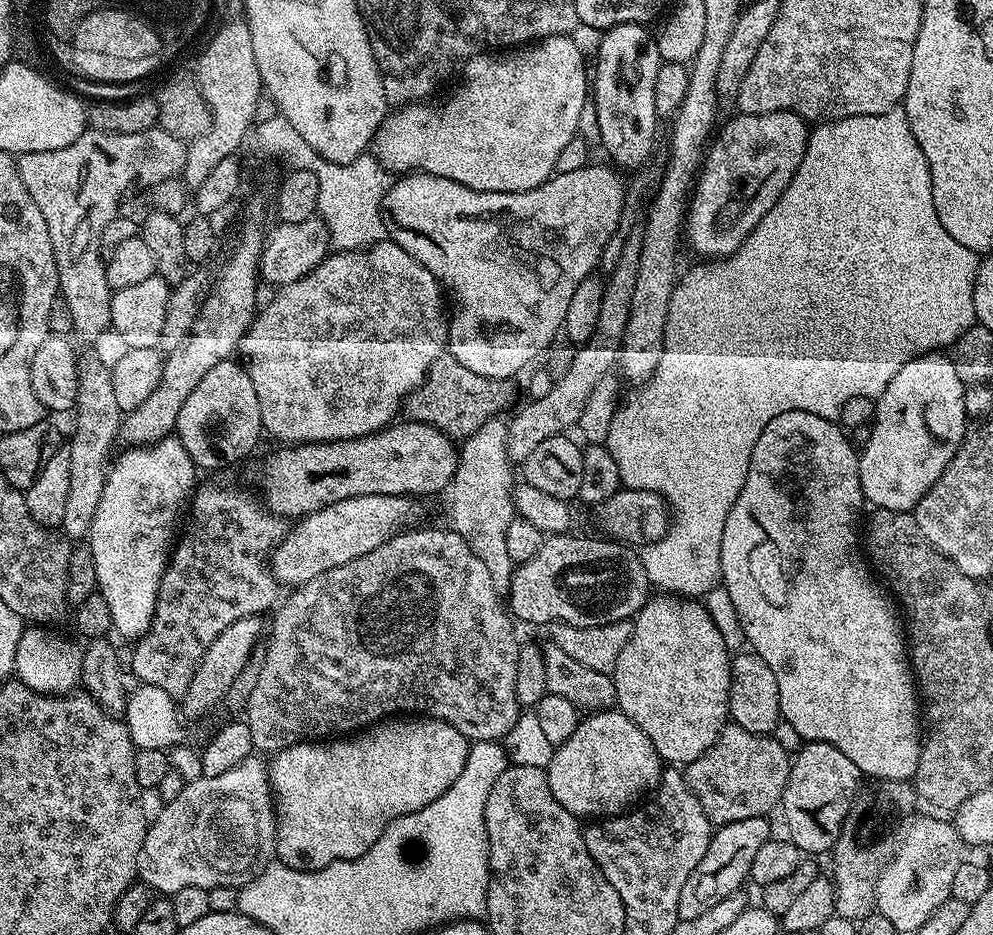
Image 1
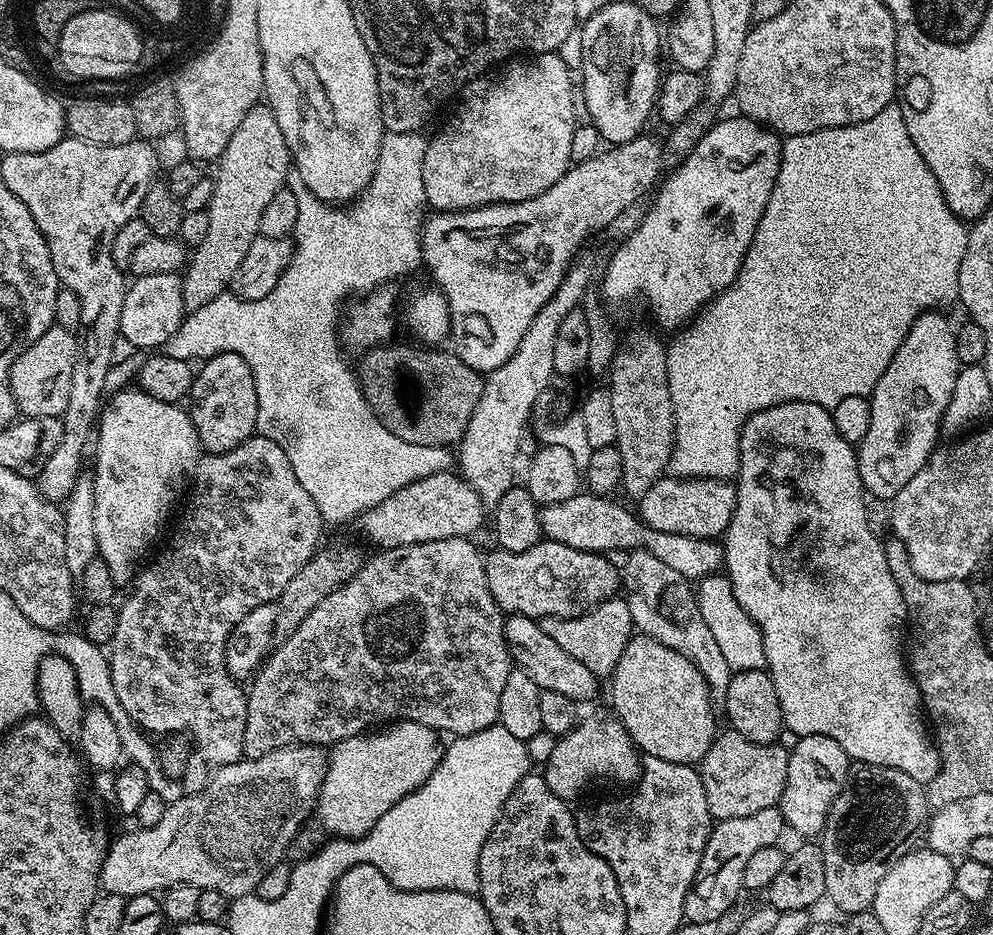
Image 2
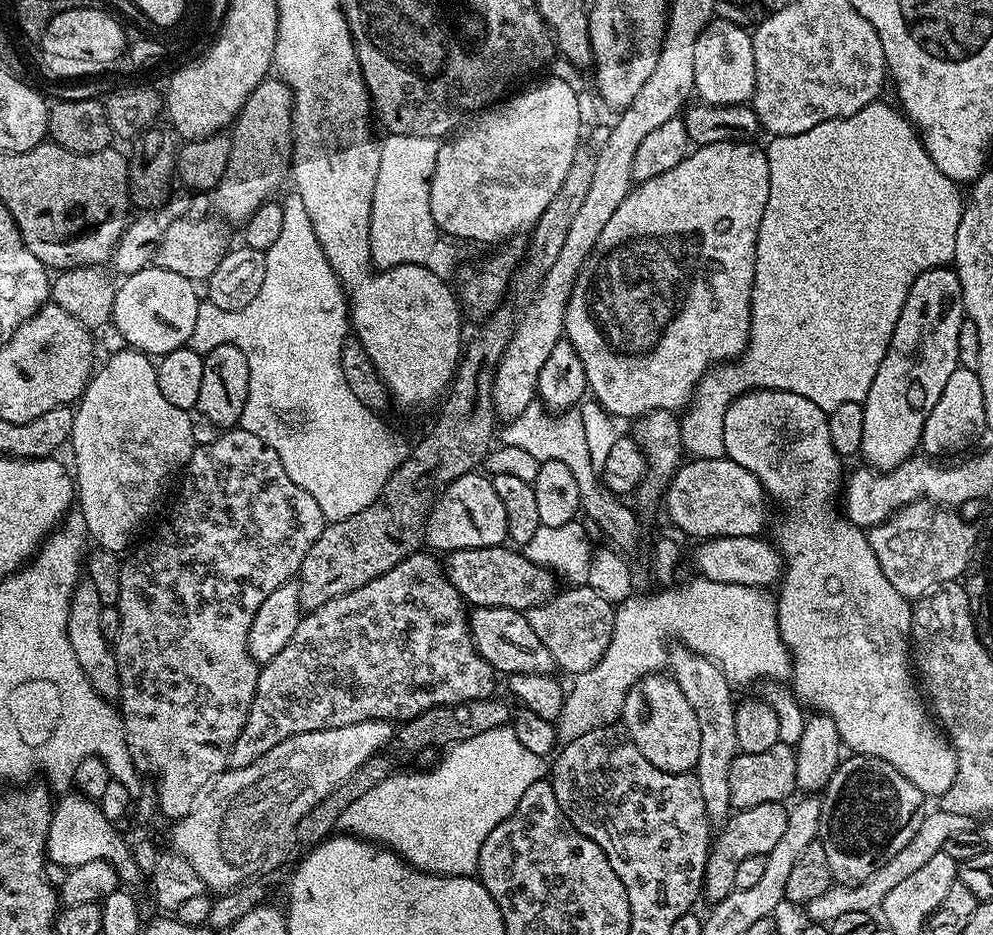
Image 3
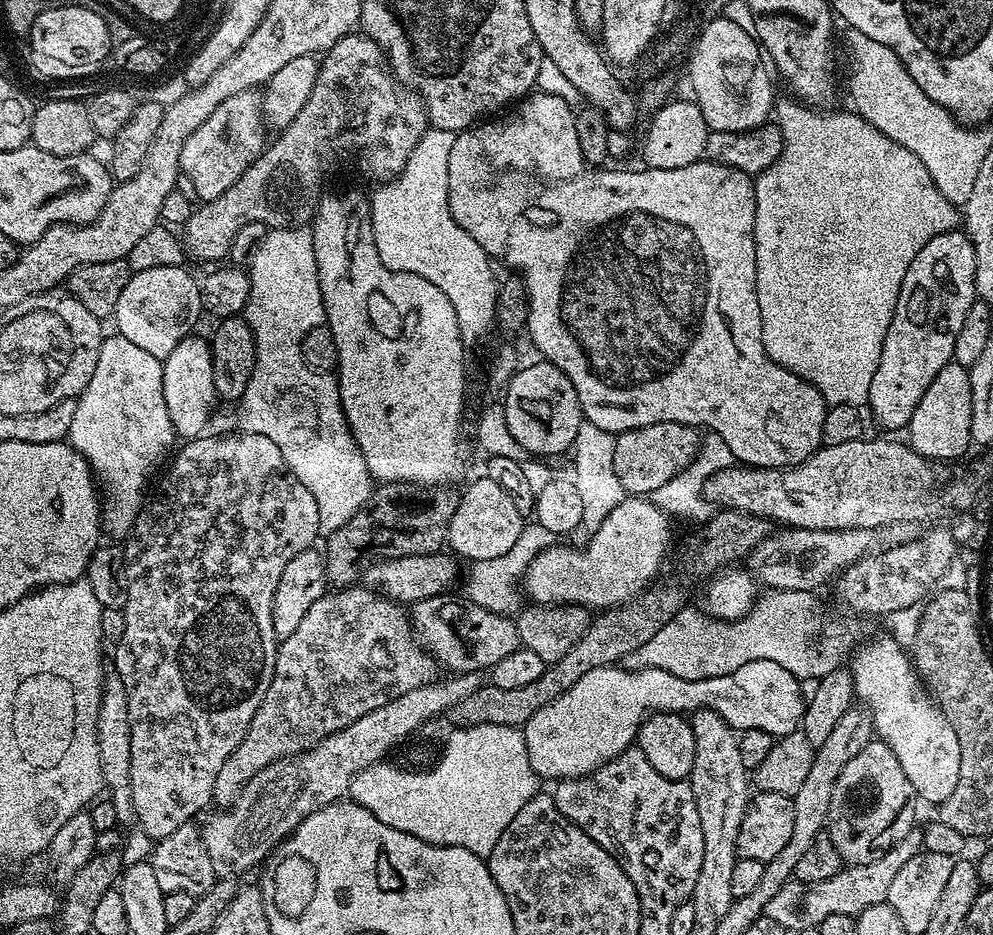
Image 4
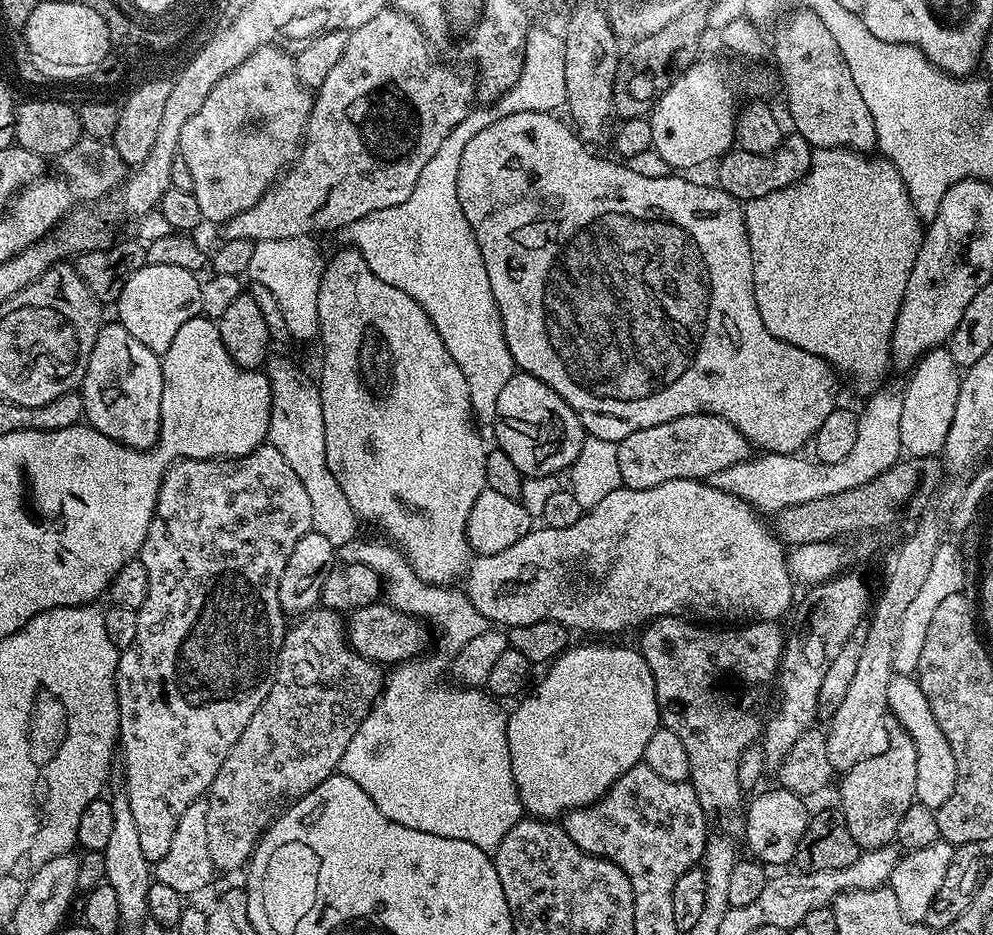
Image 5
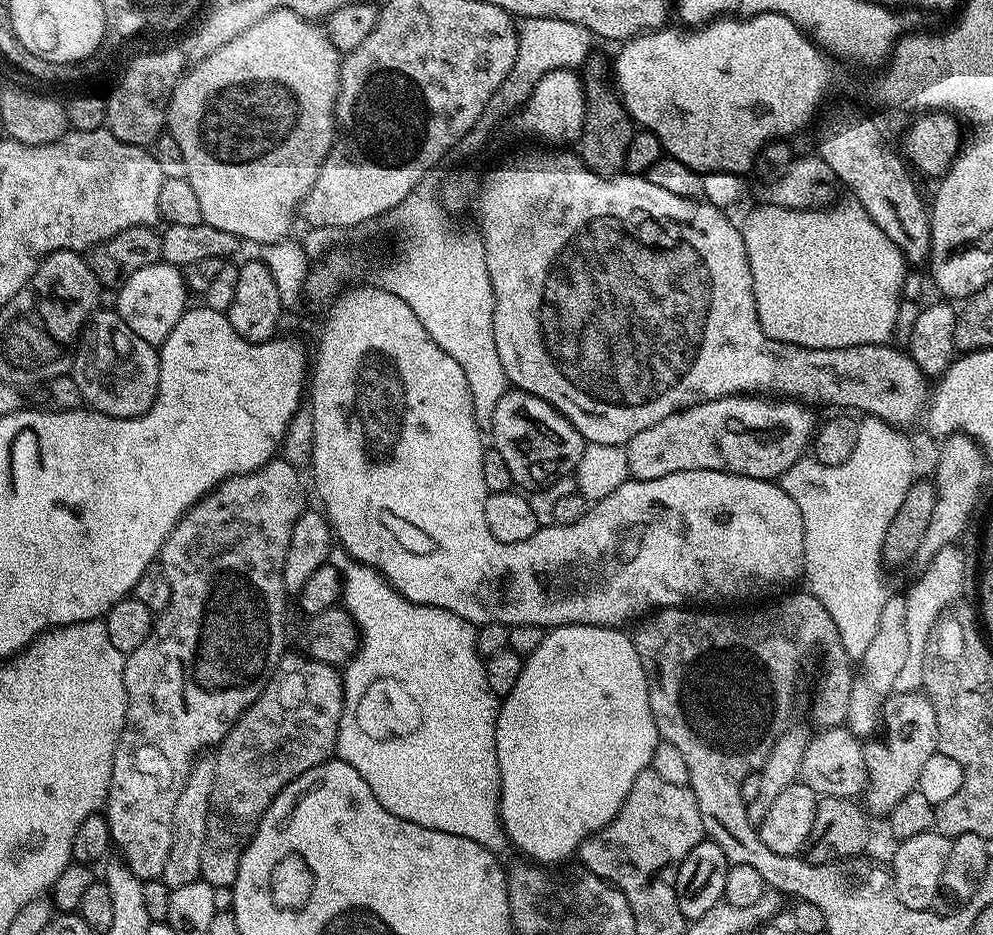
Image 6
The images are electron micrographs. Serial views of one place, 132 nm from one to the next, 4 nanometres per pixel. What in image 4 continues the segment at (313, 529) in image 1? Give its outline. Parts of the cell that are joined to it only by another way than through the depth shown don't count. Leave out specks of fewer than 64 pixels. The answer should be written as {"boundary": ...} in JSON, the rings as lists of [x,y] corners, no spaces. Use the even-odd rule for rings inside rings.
{"boundary":[[[487,474],[481,475],[468,489],[460,492],[460,501],[454,510],[454,518],[450,518],[447,547],[457,557],[465,556],[468,562],[498,558],[518,542],[518,534],[526,527],[525,517],[514,506],[510,494],[498,486]]]}

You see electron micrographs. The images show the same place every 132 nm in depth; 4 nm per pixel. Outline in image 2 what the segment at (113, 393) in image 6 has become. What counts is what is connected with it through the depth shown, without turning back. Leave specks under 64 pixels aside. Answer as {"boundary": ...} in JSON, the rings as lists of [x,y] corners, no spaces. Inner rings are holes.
{"boundary":[[[136,386],[114,393],[103,405],[94,436],[94,534],[98,538],[96,551],[110,566],[110,574],[117,586],[127,585],[135,577],[138,565],[145,559],[144,551],[159,538],[164,519],[171,514],[176,499],[185,495],[196,474],[196,463],[202,455],[200,439],[191,415],[182,409],[180,404],[150,398],[150,394],[141,392]]]}

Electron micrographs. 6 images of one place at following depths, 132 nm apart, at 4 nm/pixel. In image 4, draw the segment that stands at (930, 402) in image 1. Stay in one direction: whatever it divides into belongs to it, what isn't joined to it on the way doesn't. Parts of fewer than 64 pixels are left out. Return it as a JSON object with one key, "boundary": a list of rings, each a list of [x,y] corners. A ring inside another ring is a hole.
{"boundary":[[[953,230],[938,234],[918,250],[906,278],[902,278],[902,290],[898,294],[898,306],[894,306],[894,318],[890,330],[886,330],[886,342],[882,342],[882,358],[878,358],[878,370],[874,370],[874,382],[870,382],[867,407],[872,408],[872,416],[884,428],[907,429],[915,407],[934,380],[935,375],[953,361],[954,338],[962,327],[962,318],[975,300],[976,259],[974,246],[963,231]]]}

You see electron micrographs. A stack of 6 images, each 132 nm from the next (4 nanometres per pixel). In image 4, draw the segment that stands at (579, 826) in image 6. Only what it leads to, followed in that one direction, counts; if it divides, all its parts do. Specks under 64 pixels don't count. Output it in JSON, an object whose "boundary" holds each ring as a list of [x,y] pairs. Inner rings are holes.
{"boundary":[[[746,662],[746,666],[738,666],[730,674],[722,674],[714,678],[701,680],[687,680],[678,678],[666,671],[656,668],[636,668],[627,672],[624,666],[609,666],[595,668],[590,674],[582,674],[570,690],[566,690],[550,706],[542,706],[522,727],[526,738],[526,754],[530,756],[530,766],[534,766],[536,775],[541,781],[572,780],[579,781],[581,776],[590,774],[605,766],[611,765],[622,750],[633,747],[639,737],[640,725],[648,719],[650,714],[657,712],[679,712],[691,714],[702,708],[709,708],[718,714],[737,733],[746,730],[762,730],[774,738],[789,736],[797,731],[802,724],[802,705],[806,700],[802,681],[790,670],[778,666],[778,662]]]}

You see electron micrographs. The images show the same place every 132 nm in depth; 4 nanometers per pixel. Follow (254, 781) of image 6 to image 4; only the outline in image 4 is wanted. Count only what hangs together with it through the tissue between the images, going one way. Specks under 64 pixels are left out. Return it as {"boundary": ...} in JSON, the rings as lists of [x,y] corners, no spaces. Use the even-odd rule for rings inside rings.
{"boundary":[[[344,586],[339,590],[325,591],[324,596],[318,598],[318,602],[314,602],[314,606],[310,606],[309,612],[302,617],[294,634],[279,641],[270,690],[259,697],[242,742],[238,742],[230,758],[222,762],[222,770],[218,770],[218,778],[214,782],[213,801],[220,806],[231,804],[245,782],[275,760],[296,756],[313,748],[330,734],[350,726],[350,722],[358,722],[362,714],[370,714],[370,710],[378,710],[378,706],[386,706],[386,702],[410,690],[418,690],[418,686],[432,683],[441,672],[441,665],[424,651],[416,639],[409,613],[397,601],[388,600],[363,586]]]}

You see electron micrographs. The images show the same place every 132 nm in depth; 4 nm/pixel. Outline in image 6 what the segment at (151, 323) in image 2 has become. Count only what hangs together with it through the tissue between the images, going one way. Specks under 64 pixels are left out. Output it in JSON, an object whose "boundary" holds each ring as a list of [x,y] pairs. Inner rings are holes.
{"boundary":[[[161,262],[146,266],[146,270],[138,270],[138,274],[130,274],[130,278],[124,280],[118,289],[118,306],[115,311],[119,312],[122,322],[126,322],[126,326],[130,326],[134,334],[138,334],[138,338],[153,346],[159,346],[188,311],[188,299],[190,293],[183,271],[175,264]]]}

